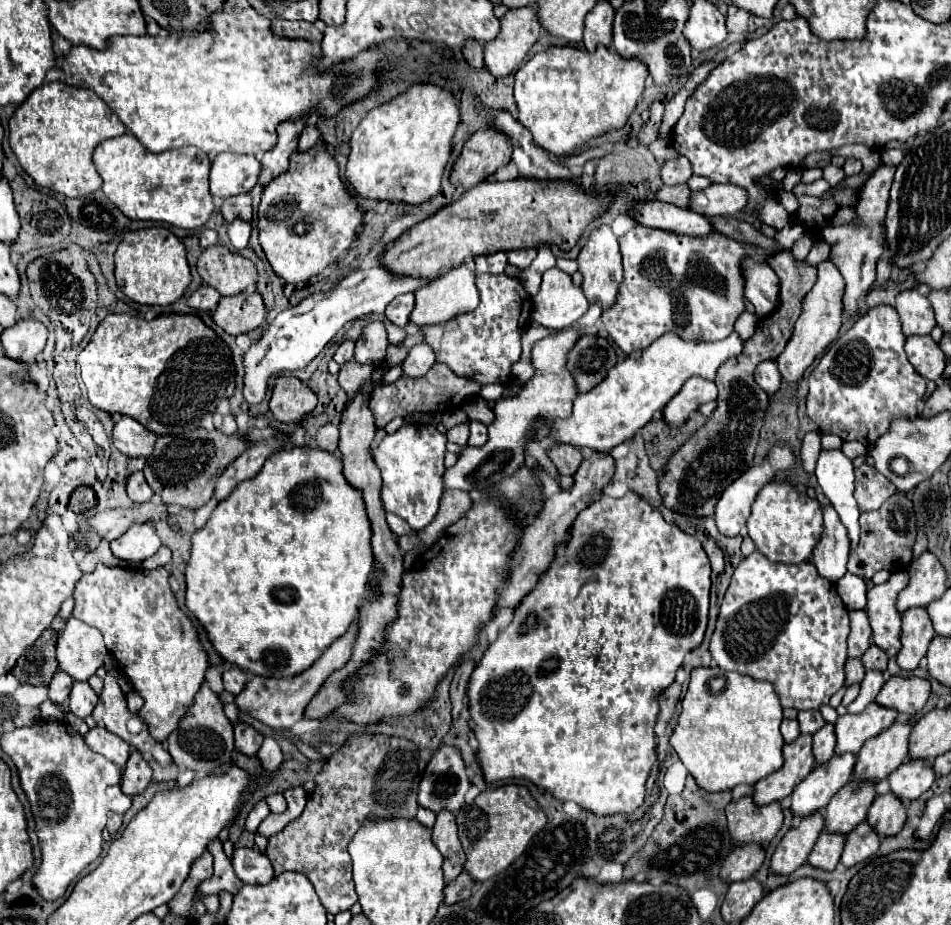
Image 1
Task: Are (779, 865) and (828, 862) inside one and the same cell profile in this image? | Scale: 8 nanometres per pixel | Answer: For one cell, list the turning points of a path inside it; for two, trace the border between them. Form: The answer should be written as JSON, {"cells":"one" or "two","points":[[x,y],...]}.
{"cells":"two","points":[[807,862],[812,848],[816,845],[823,831]]}

